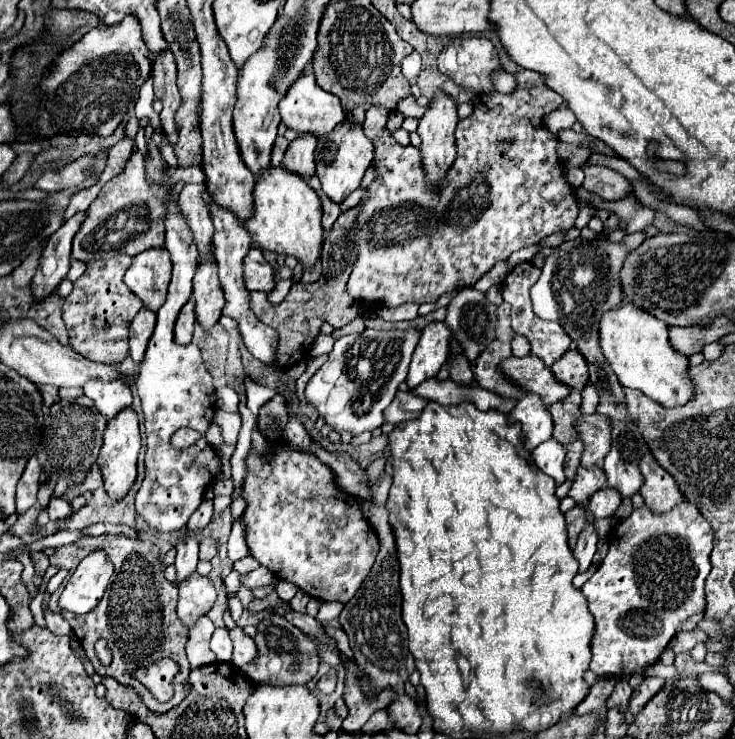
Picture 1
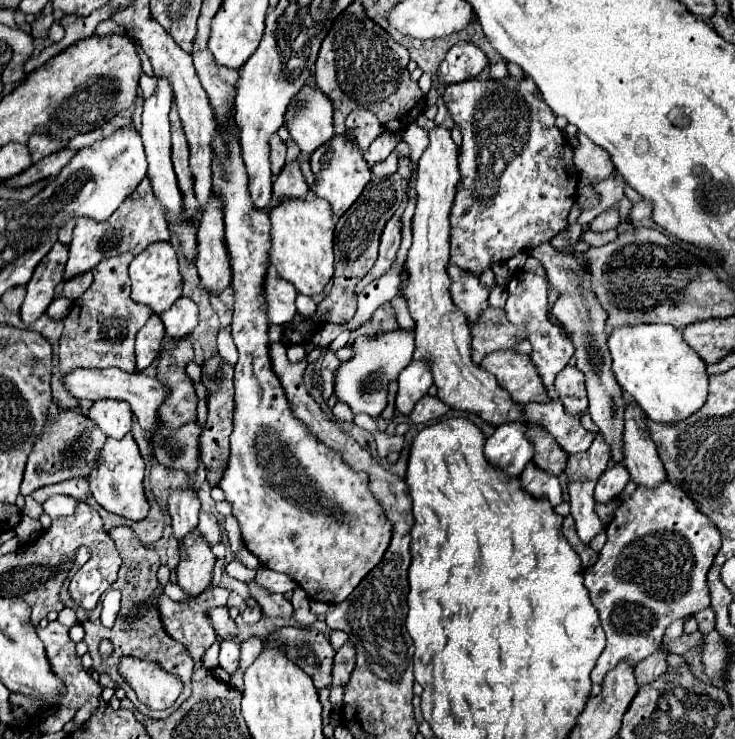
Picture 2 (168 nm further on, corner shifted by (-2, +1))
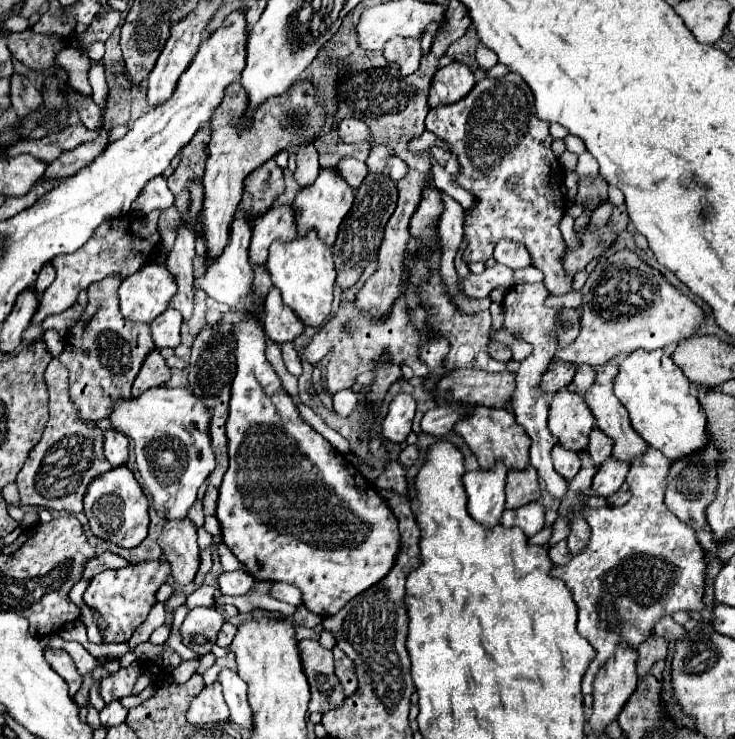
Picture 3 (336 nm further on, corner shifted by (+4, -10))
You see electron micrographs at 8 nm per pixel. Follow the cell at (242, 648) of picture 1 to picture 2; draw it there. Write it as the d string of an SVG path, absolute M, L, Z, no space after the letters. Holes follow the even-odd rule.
M226 606L210 610L210 622L212 622L214 630L216 630L222 638L232 638L232 636L238 634L238 626L236 626L236 622L228 616L228 608L226 608Z

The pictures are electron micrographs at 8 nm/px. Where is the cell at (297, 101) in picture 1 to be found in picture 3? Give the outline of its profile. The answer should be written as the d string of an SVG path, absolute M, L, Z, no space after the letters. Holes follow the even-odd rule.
M314 145L310 147L302 147L296 153L296 171L294 171L294 181L300 187L308 187L316 181L318 173L320 173L320 165L318 165L318 151L314 149Z

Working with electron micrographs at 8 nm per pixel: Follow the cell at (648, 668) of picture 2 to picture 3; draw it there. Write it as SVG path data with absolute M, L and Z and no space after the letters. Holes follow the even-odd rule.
M656 633L648 635L638 645L638 663L636 663L638 677L644 677L658 659L664 659L666 657L666 651L668 651L668 641L664 637L660 637Z

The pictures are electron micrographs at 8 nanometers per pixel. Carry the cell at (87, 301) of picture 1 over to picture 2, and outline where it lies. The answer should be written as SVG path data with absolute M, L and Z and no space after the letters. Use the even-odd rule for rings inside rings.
M124 252L102 260L94 270L94 282L90 288L72 304L70 314L64 318L64 332L60 338L60 374L64 376L70 368L108 368L116 366L124 372L136 370L134 360L134 336L146 324L152 310L130 298L128 264L132 254Z

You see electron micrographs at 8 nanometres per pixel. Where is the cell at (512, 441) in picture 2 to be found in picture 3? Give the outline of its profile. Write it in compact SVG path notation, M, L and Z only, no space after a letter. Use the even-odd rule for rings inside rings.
M496 463L490 471L472 471L464 475L466 491L466 511L482 527L492 529L500 523L504 511L504 485L508 469L502 463Z

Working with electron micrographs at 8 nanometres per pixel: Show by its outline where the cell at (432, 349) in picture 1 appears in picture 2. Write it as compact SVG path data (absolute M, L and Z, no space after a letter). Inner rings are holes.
M412 360L412 364L400 372L396 396L396 408L400 414L408 414L408 410L412 410L412 404L426 396L428 388L434 384L430 364L430 360Z

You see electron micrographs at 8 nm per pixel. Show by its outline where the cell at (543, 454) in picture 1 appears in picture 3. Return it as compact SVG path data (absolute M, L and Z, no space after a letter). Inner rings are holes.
M530 503L526 507L520 507L518 511L504 511L502 527L520 527L524 535L532 537L544 527L544 507L538 503Z

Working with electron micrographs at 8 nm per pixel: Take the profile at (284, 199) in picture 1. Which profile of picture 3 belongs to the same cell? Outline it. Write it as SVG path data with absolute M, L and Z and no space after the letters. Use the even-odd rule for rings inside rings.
M308 233L306 237L296 237L290 243L276 243L274 247L270 247L266 267L272 283L280 289L284 303L298 315L298 319L304 325L322 327L332 311L332 293L336 281L330 247L322 243L316 233Z

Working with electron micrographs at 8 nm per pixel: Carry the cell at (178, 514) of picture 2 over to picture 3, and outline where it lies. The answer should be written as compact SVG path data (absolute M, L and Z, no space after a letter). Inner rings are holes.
M154 387L138 399L114 403L110 423L134 441L140 475L162 517L184 519L196 501L198 487L214 471L216 459L208 435L210 421L212 411L190 389Z

